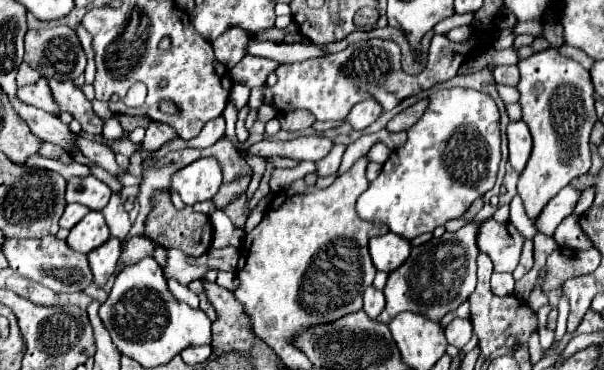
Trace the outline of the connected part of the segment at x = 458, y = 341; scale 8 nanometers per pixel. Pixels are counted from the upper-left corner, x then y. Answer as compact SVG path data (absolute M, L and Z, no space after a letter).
M455 318L449 322L449 326L445 328L445 336L449 344L462 349L469 338L471 338L471 332L473 332L473 326L469 320L463 320L463 318Z

